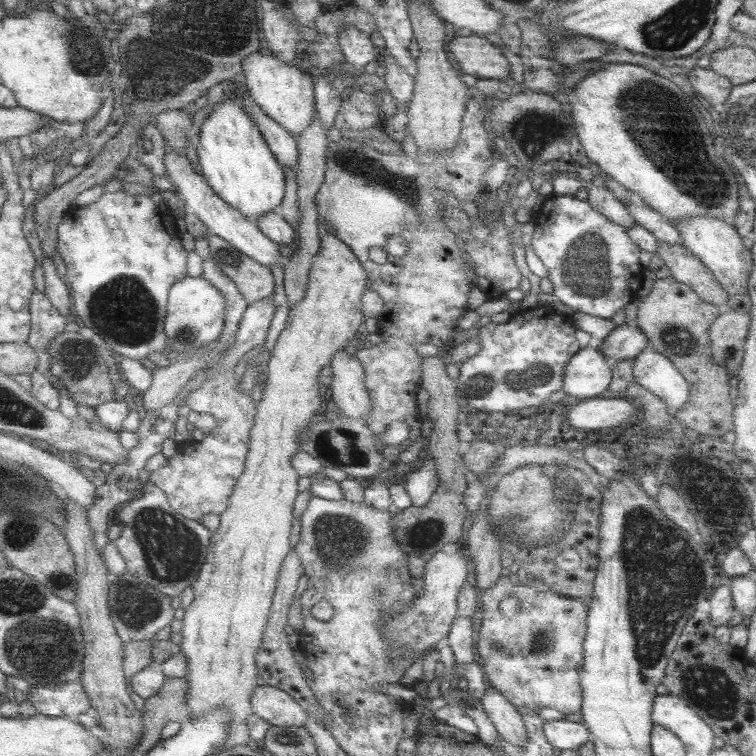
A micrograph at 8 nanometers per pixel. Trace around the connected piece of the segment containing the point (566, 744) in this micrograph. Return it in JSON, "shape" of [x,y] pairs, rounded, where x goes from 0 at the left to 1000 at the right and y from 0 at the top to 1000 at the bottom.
{"shape":[[[729,952],[721,955],[721,976],[737,992],[763,992],[769,984],[779,979],[779,968],[774,960],[750,952]]]}

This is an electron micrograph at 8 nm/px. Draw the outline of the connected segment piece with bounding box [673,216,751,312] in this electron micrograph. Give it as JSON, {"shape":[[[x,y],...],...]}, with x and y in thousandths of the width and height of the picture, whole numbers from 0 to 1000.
{"shape":[[[938,286],[903,288],[890,296],[898,304],[901,325],[909,328],[930,352],[935,352],[940,357],[943,368],[964,389],[962,407],[978,410],[978,413],[991,413],[993,397],[991,397],[991,386],[988,386],[988,373],[991,373],[991,357],[993,357],[993,333],[980,325],[980,315],[972,307],[972,302],[951,288],[938,288]]]}

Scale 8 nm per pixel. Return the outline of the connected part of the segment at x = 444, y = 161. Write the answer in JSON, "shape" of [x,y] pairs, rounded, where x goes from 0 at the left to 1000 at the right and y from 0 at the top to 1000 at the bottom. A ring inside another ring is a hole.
{"shape":[[[628,127],[620,135],[620,146],[615,151],[615,172],[610,180],[610,188],[602,198],[597,201],[562,201],[557,198],[554,206],[536,209],[536,204],[517,206],[517,204],[504,204],[496,196],[478,193],[472,188],[464,188],[459,183],[451,183],[448,188],[435,190],[435,225],[430,233],[430,243],[419,257],[419,272],[425,278],[425,299],[433,299],[443,312],[448,312],[454,320],[459,320],[467,333],[478,341],[483,354],[488,357],[491,368],[491,381],[507,392],[509,397],[509,410],[499,421],[501,423],[501,442],[509,452],[499,458],[478,458],[475,466],[470,468],[483,489],[485,489],[485,513],[493,529],[493,542],[485,553],[485,566],[496,577],[507,577],[515,563],[533,558],[541,561],[544,566],[544,582],[533,590],[512,590],[507,595],[509,611],[528,614],[528,601],[536,598],[538,590],[544,590],[554,577],[557,577],[557,561],[560,553],[554,550],[554,537],[552,537],[552,519],[557,516],[560,505],[560,479],[552,468],[552,460],[557,455],[573,455],[583,463],[583,468],[591,468],[594,463],[594,450],[599,439],[604,437],[607,423],[612,415],[620,410],[620,386],[623,386],[623,370],[618,368],[618,357],[612,349],[612,336],[615,328],[607,325],[607,312],[589,296],[589,280],[594,267],[612,272],[618,280],[626,280],[634,270],[647,270],[649,262],[642,257],[639,246],[639,230],[644,222],[655,217],[652,212],[652,180],[644,172],[644,140],[636,138],[636,132]],[[517,312],[530,312],[541,323],[541,333],[533,341],[520,341],[512,339],[512,349],[499,349],[488,341],[491,328],[504,328],[509,331],[509,323]]]}

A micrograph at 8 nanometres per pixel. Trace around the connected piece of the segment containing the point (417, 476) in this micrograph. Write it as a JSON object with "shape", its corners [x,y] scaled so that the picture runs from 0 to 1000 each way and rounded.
{"shape":[[[565,601],[565,608],[560,611],[560,616],[541,630],[536,643],[538,643],[541,656],[546,659],[549,669],[557,672],[557,669],[565,669],[570,664],[570,659],[575,656],[575,651],[583,643],[581,627],[575,619],[575,608],[570,601]]]}

